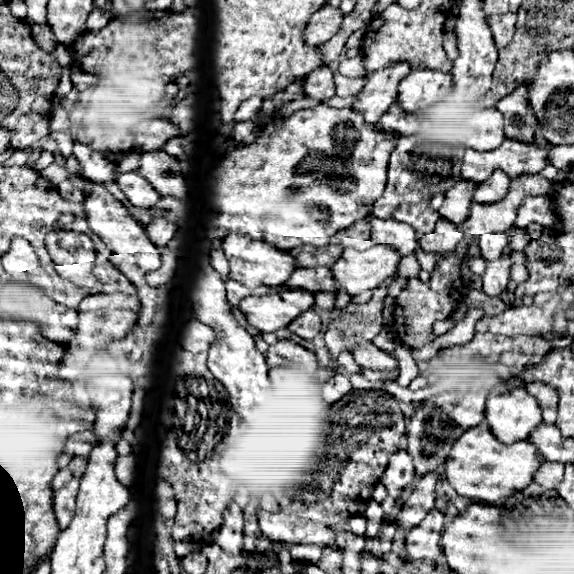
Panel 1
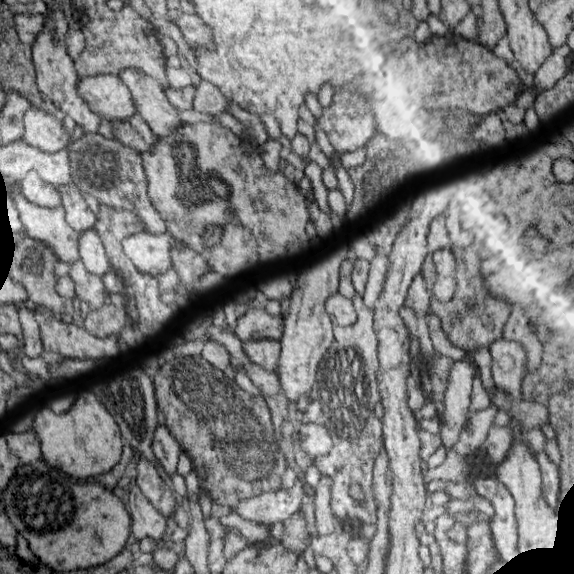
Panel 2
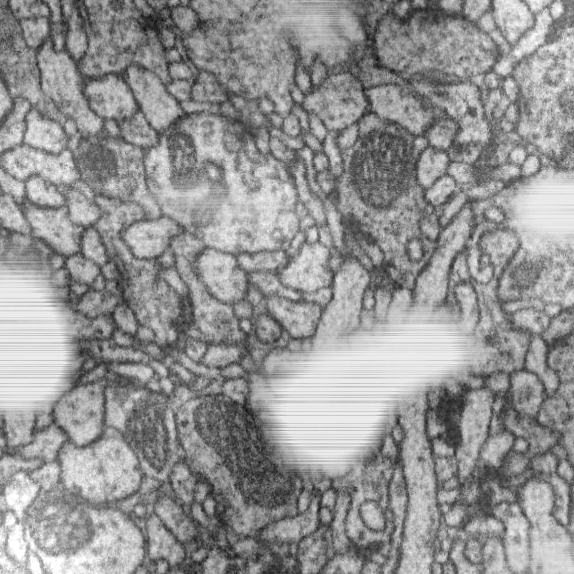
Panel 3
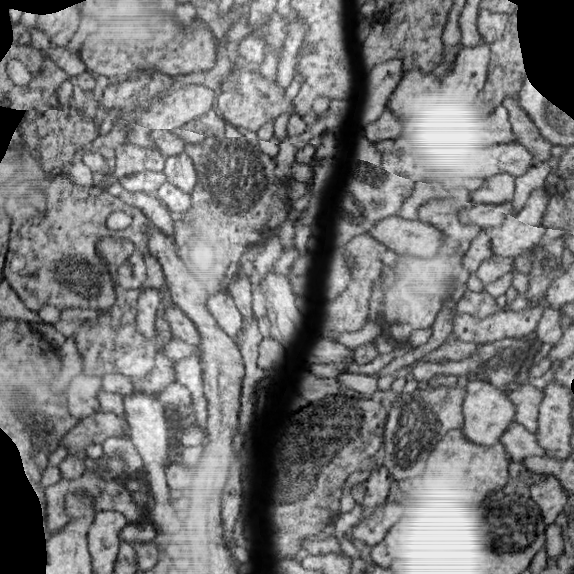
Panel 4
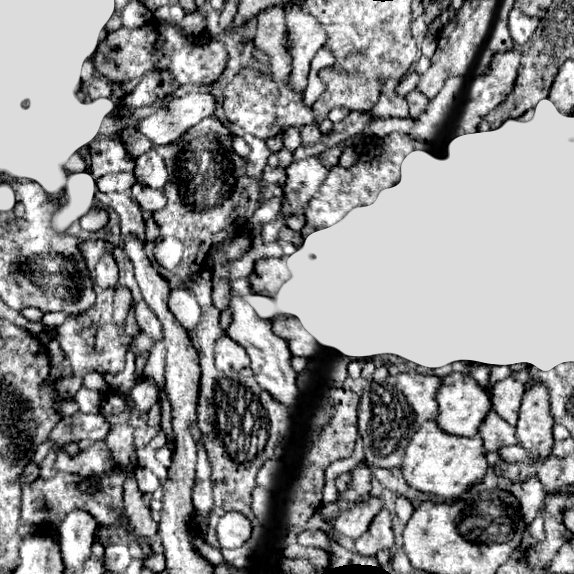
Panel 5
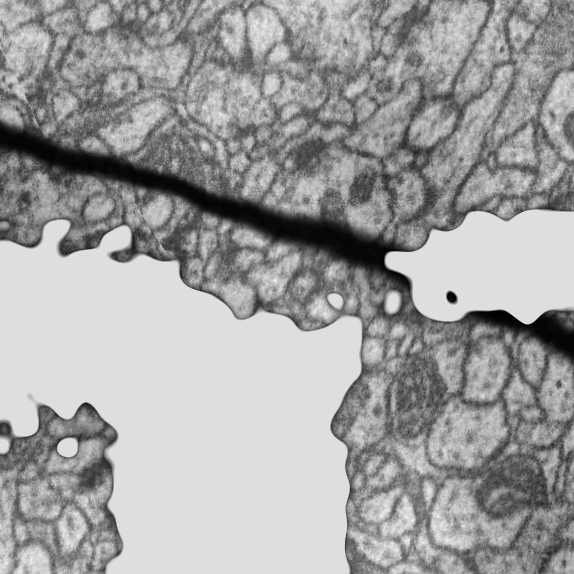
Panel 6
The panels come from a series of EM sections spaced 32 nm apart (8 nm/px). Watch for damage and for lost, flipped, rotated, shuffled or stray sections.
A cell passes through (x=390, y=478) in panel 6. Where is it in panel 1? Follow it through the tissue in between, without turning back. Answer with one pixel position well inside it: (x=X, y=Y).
(x=397, y=477)

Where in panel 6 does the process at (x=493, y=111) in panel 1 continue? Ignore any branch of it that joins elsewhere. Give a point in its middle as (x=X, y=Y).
(x=521, y=151)

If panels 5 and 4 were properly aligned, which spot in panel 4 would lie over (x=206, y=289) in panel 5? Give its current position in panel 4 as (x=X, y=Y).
(x=244, y=291)

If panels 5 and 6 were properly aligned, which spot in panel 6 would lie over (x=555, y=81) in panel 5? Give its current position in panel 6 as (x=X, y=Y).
(x=550, y=89)

